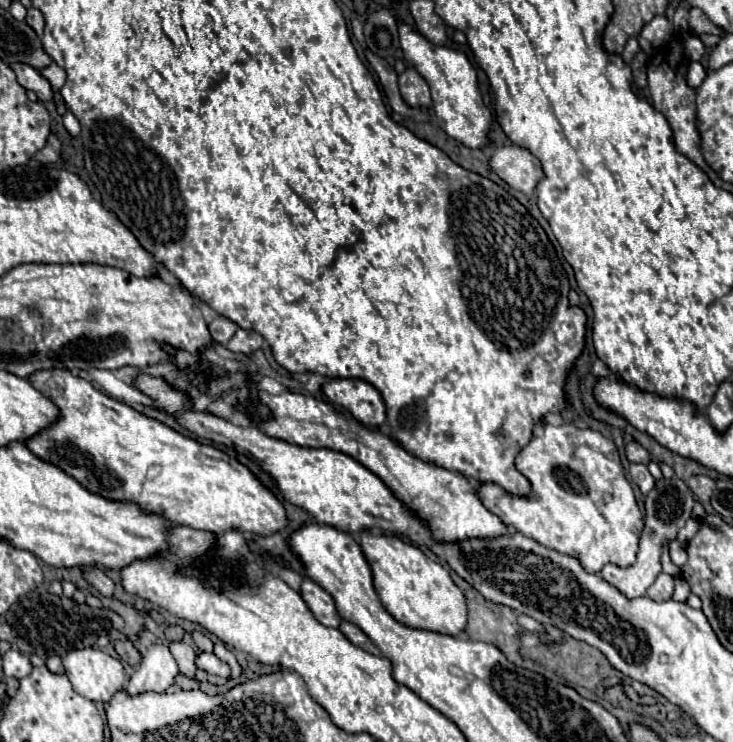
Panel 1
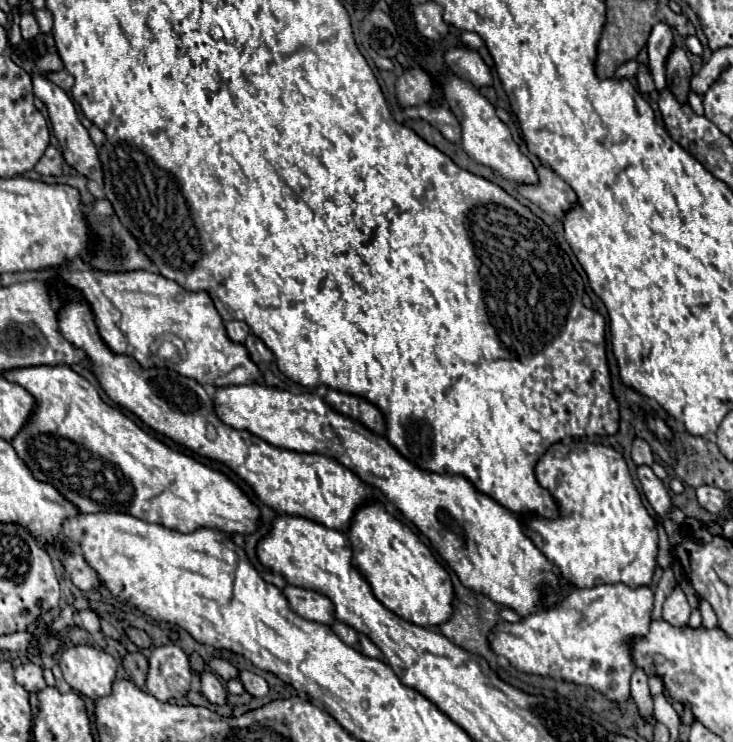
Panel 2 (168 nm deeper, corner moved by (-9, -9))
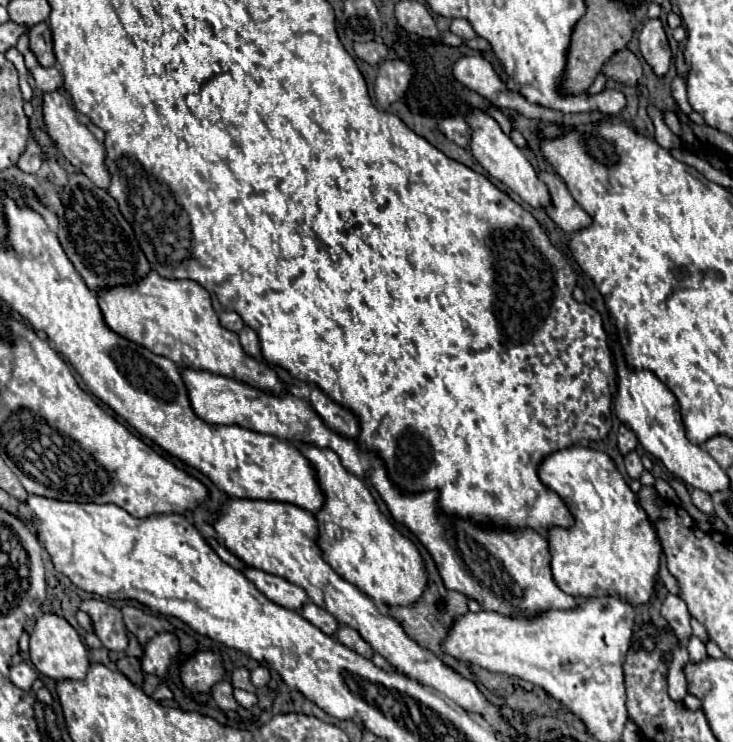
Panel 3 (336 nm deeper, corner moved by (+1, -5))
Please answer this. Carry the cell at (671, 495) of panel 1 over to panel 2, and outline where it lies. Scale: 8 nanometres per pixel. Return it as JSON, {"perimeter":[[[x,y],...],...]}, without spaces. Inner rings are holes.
{"perimeter":[[[600,584],[586,590],[570,590],[568,598],[554,606],[552,610],[540,610],[530,616],[520,618],[518,622],[500,622],[488,634],[488,642],[494,654],[508,658],[508,662],[528,674],[548,676],[554,680],[574,682],[578,686],[590,686],[602,692],[612,702],[626,702],[630,698],[630,674],[634,672],[632,662],[632,642],[648,634],[650,612],[654,602],[654,590],[650,586],[630,588],[626,584]]]}

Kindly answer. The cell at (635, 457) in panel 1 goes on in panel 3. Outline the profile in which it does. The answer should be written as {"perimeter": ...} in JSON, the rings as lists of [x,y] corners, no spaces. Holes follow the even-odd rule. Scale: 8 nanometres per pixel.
{"perimeter":[[[620,426],[620,432],[618,432],[618,448],[620,448],[620,452],[626,456],[632,450],[636,450],[636,444],[638,444],[636,436],[626,426]]]}

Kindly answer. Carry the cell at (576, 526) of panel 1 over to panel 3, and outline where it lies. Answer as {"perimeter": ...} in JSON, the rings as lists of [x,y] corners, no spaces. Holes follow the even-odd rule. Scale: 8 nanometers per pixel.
{"perimeter":[[[570,446],[558,452],[548,454],[540,466],[538,476],[544,486],[554,490],[574,516],[574,524],[570,528],[552,526],[546,532],[548,548],[552,554],[552,576],[560,590],[566,594],[578,598],[582,594],[586,596],[616,596],[622,600],[628,600],[632,606],[646,604],[652,590],[654,580],[658,574],[658,556],[660,556],[660,542],[656,538],[654,528],[648,524],[648,514],[634,498],[634,492],[624,482],[622,474],[616,470],[616,464],[612,458],[604,452],[584,448],[584,446]]]}

